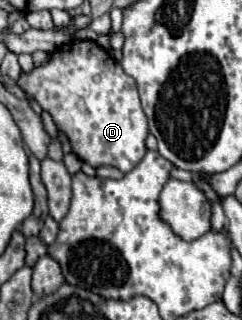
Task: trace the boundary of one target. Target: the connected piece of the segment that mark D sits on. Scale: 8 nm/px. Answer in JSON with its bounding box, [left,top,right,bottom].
[17,39,149,173]

